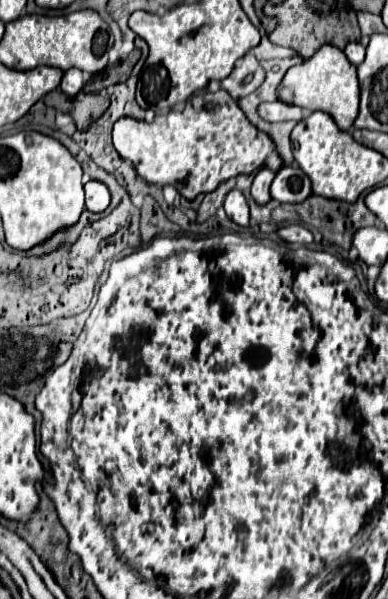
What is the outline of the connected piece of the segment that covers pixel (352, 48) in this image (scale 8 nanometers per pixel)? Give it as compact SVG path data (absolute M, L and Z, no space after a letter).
M348 43L344 53L346 53L346 57L348 57L348 61L352 65L360 65L364 61L364 57L366 57L366 49L360 43Z

